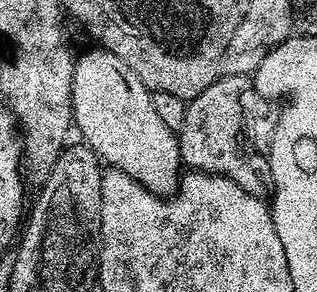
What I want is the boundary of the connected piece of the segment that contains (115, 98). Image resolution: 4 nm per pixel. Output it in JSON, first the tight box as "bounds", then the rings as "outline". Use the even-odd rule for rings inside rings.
{"bounds":[72,48,184,196],"outline":[[[93,48],[74,58],[72,72],[73,125],[82,133],[81,141],[89,146],[107,167],[132,176],[153,194],[169,196],[178,188],[184,173],[178,135],[160,120],[152,108],[151,90],[112,52]]]}

